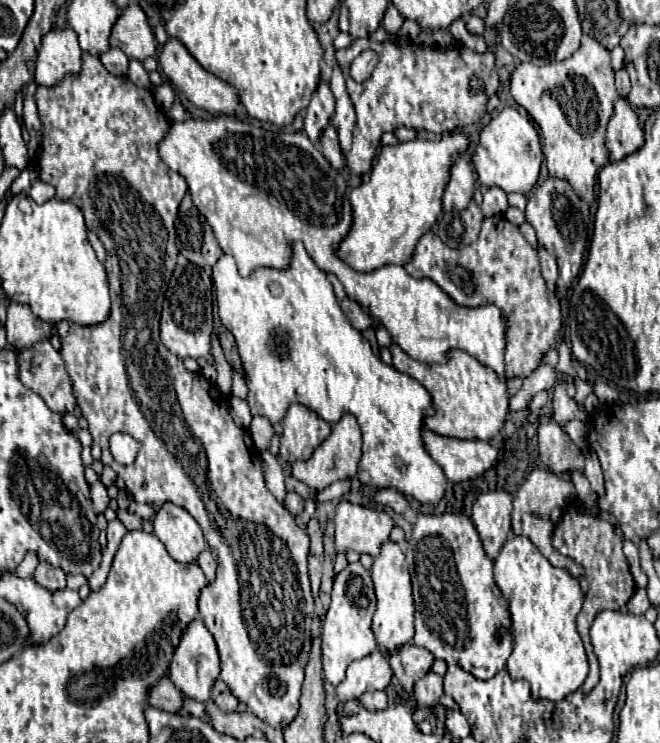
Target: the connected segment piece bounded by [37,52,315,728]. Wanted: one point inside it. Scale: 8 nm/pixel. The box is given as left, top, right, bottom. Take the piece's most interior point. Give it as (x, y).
(100, 132)

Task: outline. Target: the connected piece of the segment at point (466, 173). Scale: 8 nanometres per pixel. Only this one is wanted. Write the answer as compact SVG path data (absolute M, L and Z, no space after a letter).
M457 158L451 166L451 180L447 184L443 196L443 208L449 210L465 210L473 200L475 192L475 172L473 164L467 158Z

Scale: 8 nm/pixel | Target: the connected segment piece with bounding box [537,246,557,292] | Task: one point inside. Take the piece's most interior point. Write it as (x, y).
(548, 264)

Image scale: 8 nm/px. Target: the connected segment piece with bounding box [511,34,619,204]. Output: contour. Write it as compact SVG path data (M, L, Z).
M585 34L581 48L563 62L547 66L523 62L511 76L511 96L527 110L541 130L549 176L567 180L583 202L593 204L597 174L609 162L609 150L605 144L607 122L619 100L613 84L609 50Z

